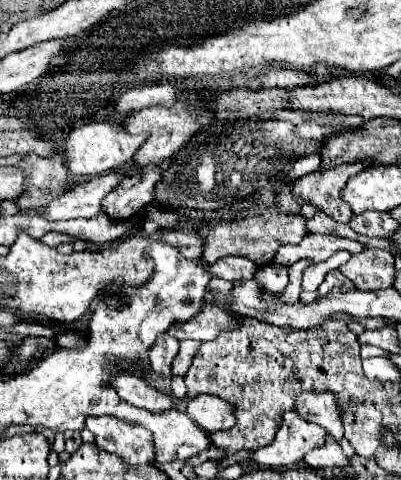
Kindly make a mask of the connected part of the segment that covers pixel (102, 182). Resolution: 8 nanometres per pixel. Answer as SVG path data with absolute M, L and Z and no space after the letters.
M112 172L72 186L66 194L58 196L48 204L48 210L42 214L42 218L56 222L96 216L100 212L100 200L118 186L120 178L120 174Z

